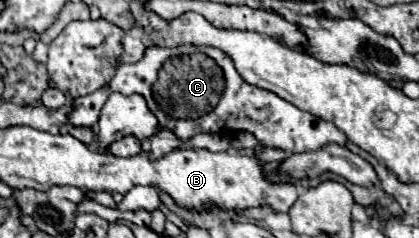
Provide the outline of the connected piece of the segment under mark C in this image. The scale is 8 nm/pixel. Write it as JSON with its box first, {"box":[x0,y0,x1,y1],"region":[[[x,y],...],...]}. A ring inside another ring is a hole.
{"box":[66,44,348,154],"region":[[[182,44],[176,48],[148,48],[140,62],[118,66],[110,84],[84,98],[74,98],[66,124],[96,128],[100,110],[112,92],[144,96],[160,126],[174,132],[182,142],[188,142],[202,132],[220,134],[222,130],[248,130],[262,144],[280,148],[286,154],[318,150],[328,142],[342,146],[348,142],[344,132],[340,132],[332,122],[318,120],[314,114],[296,108],[294,104],[282,100],[278,94],[248,84],[236,72],[232,58],[220,52],[220,48],[212,46]]]}

